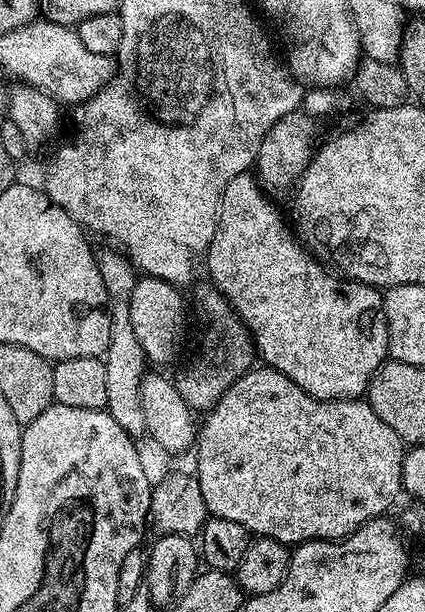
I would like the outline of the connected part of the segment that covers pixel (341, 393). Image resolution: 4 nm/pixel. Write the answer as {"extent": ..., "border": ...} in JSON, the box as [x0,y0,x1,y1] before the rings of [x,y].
{"extent":[207,172,389,402],"border":[[[246,172],[235,176],[227,184],[227,188],[221,197],[221,209],[217,211],[217,227],[215,236],[211,240],[207,251],[207,263],[209,262],[208,281],[220,290],[221,295],[227,299],[233,306],[234,312],[244,322],[250,334],[253,335],[253,345],[256,353],[259,355],[266,367],[270,370],[283,372],[303,392],[307,392],[312,398],[322,398],[325,402],[334,400],[357,400],[368,391],[369,382],[373,379],[373,374],[386,362],[389,353],[389,337],[387,336],[387,320],[385,319],[385,299],[382,291],[378,287],[369,285],[368,282],[354,282],[338,276],[336,273],[328,274],[324,270],[322,263],[298,239],[294,231],[287,223],[281,219],[279,211],[273,207],[274,199],[263,189],[260,182],[252,173]]]}

